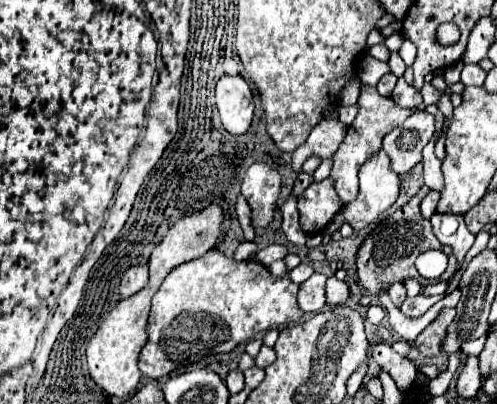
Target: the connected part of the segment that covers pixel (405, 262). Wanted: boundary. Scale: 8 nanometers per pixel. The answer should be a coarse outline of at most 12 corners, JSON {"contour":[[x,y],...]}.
{"contour":[[426,185],[380,221],[356,253],[360,285],[370,295],[416,273],[416,249],[448,257],[442,245],[420,217]]}

